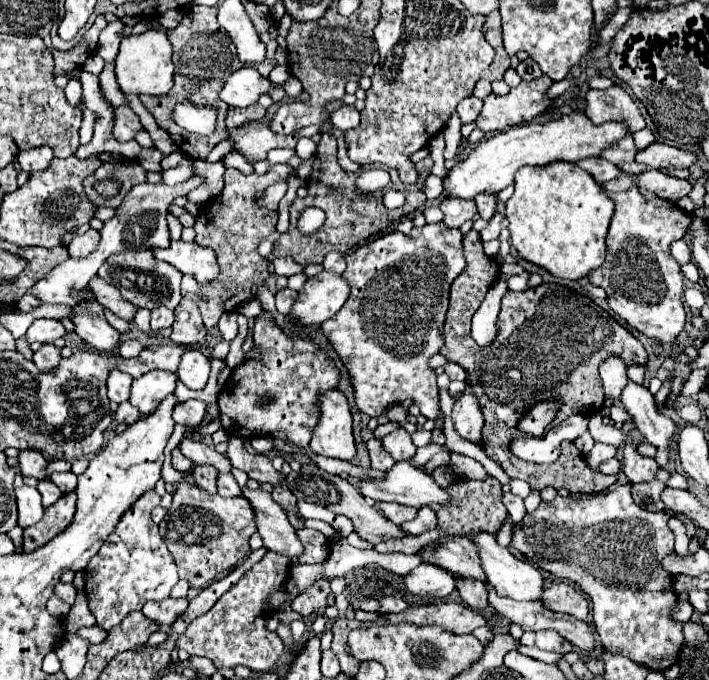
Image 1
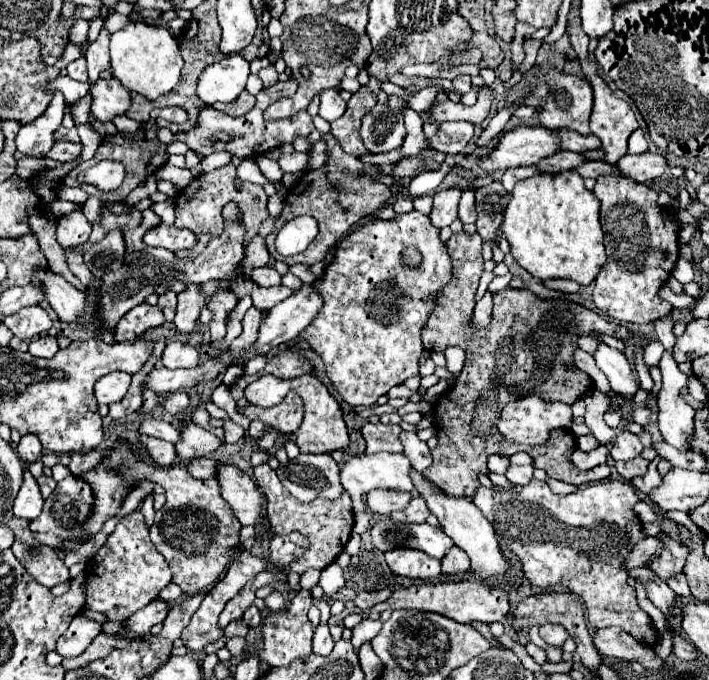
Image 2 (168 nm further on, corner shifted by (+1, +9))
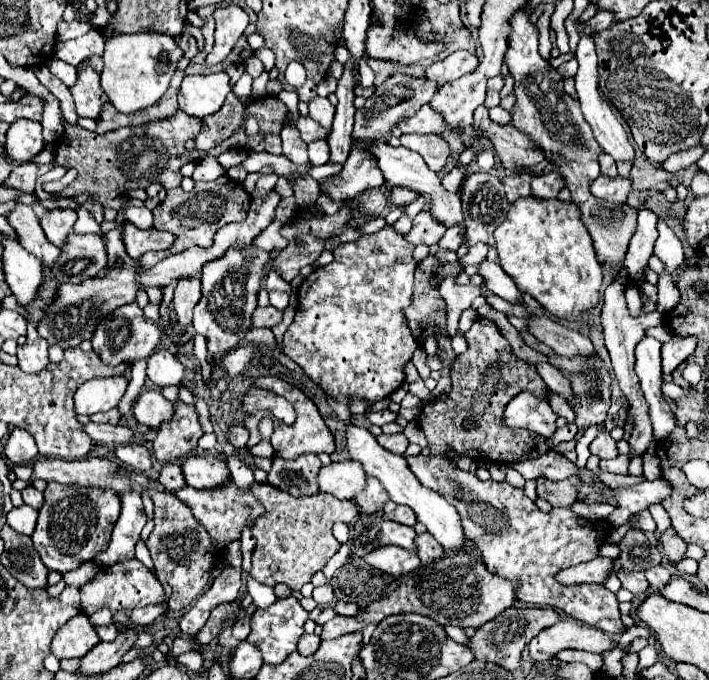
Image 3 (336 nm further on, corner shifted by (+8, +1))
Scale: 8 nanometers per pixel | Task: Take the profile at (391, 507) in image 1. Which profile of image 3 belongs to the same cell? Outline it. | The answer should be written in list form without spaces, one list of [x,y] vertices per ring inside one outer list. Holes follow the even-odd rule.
[[[368,476],[368,486],[356,496],[356,504],[360,506],[360,512],[364,516],[380,514],[386,500],[388,500],[388,492],[382,488],[380,480],[374,476]]]

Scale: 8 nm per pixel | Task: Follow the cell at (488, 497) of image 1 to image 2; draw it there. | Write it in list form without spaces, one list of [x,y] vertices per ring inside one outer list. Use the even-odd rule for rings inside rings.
[[[501,290],[495,298],[489,326],[479,330],[477,336],[473,328],[473,346],[465,350],[465,366],[457,376],[455,386],[447,388],[433,404],[433,408],[441,408],[441,420],[437,420],[435,424],[439,442],[431,450],[433,464],[423,472],[423,476],[429,482],[433,480],[433,484],[449,496],[471,498],[473,490],[477,490],[479,486],[477,476],[489,472],[487,456],[511,456],[523,450],[533,456],[537,468],[543,468],[547,476],[555,480],[581,486],[609,478],[611,468],[607,464],[595,466],[585,472],[577,470],[571,464],[569,456],[575,450],[575,436],[569,430],[553,430],[545,444],[525,446],[505,440],[495,426],[503,404],[517,400],[517,396],[539,394],[545,400],[561,400],[565,404],[573,404],[583,394],[587,394],[593,388],[591,378],[581,370],[569,372],[563,368],[563,364],[573,362],[577,336],[589,332],[601,332],[629,340],[629,334],[617,322],[609,322],[597,312],[587,310],[579,304],[539,300],[529,290]],[[475,338],[481,352],[489,352],[491,356],[475,354]]]

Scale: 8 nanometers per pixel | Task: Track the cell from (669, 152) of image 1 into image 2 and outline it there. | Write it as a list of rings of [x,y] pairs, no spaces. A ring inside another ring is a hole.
[[[653,152],[639,154],[639,156],[627,154],[615,164],[615,168],[619,170],[621,176],[643,184],[659,178],[667,170],[667,160],[661,154],[653,154]]]

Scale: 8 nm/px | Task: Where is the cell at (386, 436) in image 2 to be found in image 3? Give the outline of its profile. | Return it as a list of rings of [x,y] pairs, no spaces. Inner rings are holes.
[[[380,434],[380,436],[376,436],[376,440],[378,440],[378,444],[380,444],[382,448],[390,450],[392,454],[400,454],[400,456],[406,452],[406,448],[408,448],[408,444],[410,444],[404,434],[396,434],[396,436]]]

